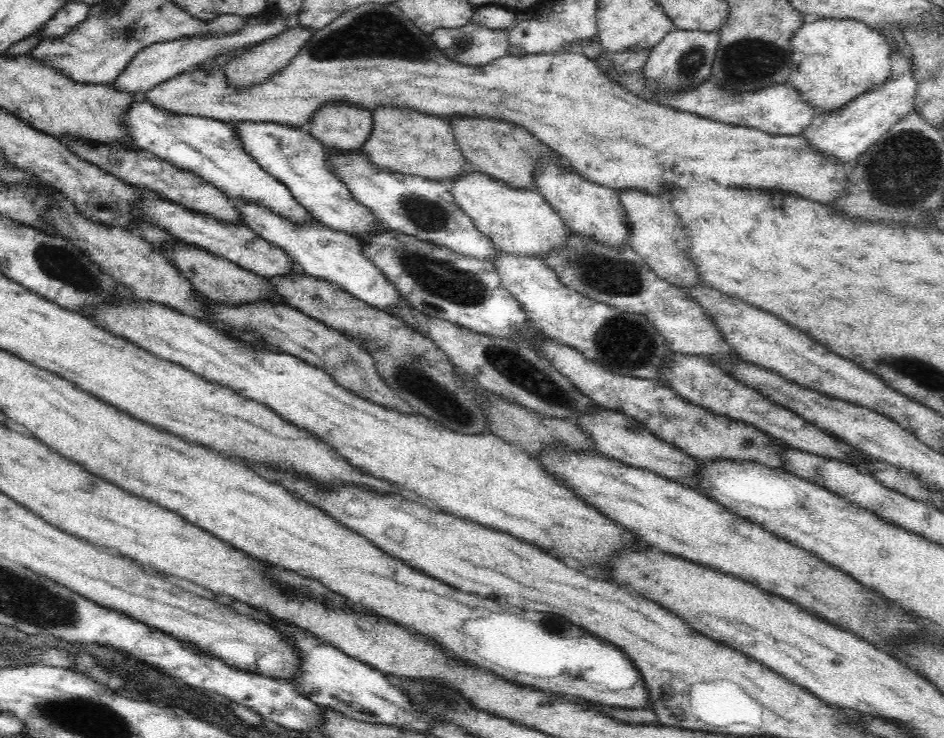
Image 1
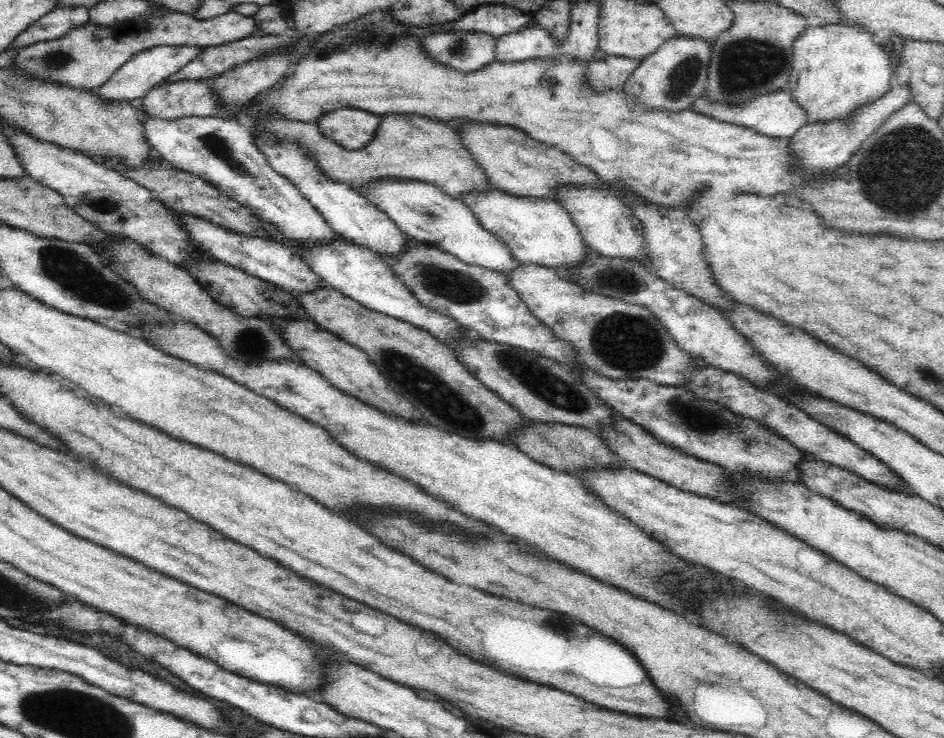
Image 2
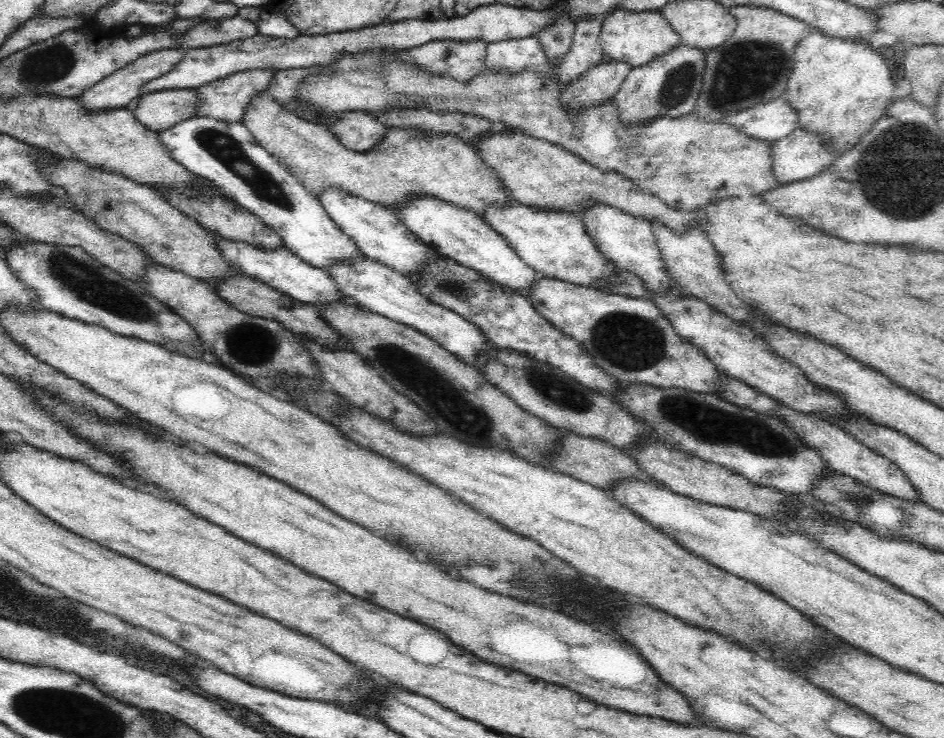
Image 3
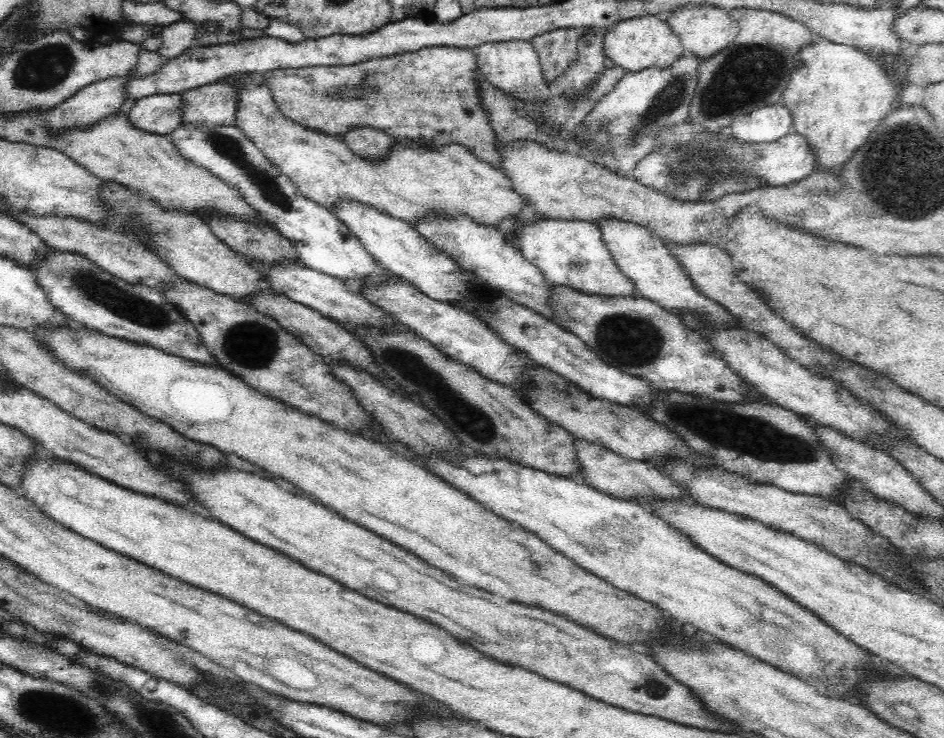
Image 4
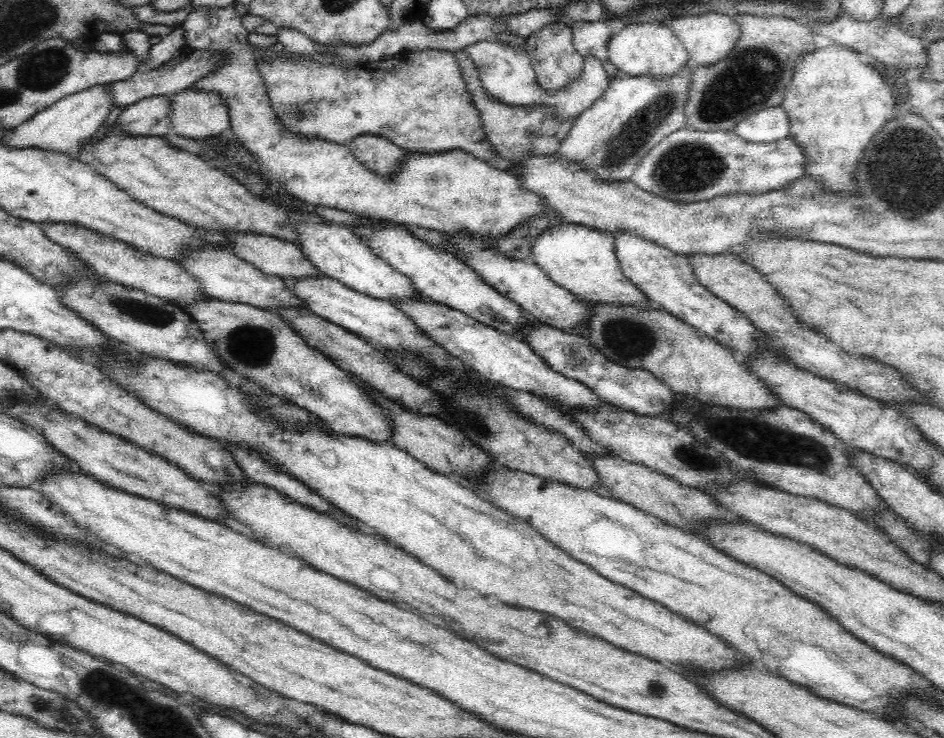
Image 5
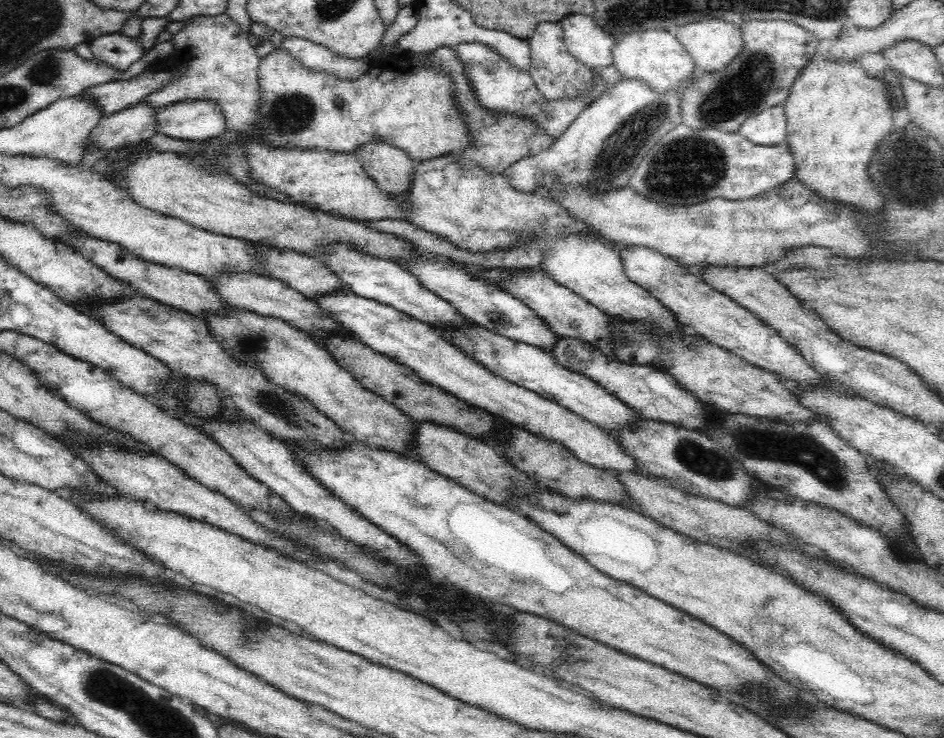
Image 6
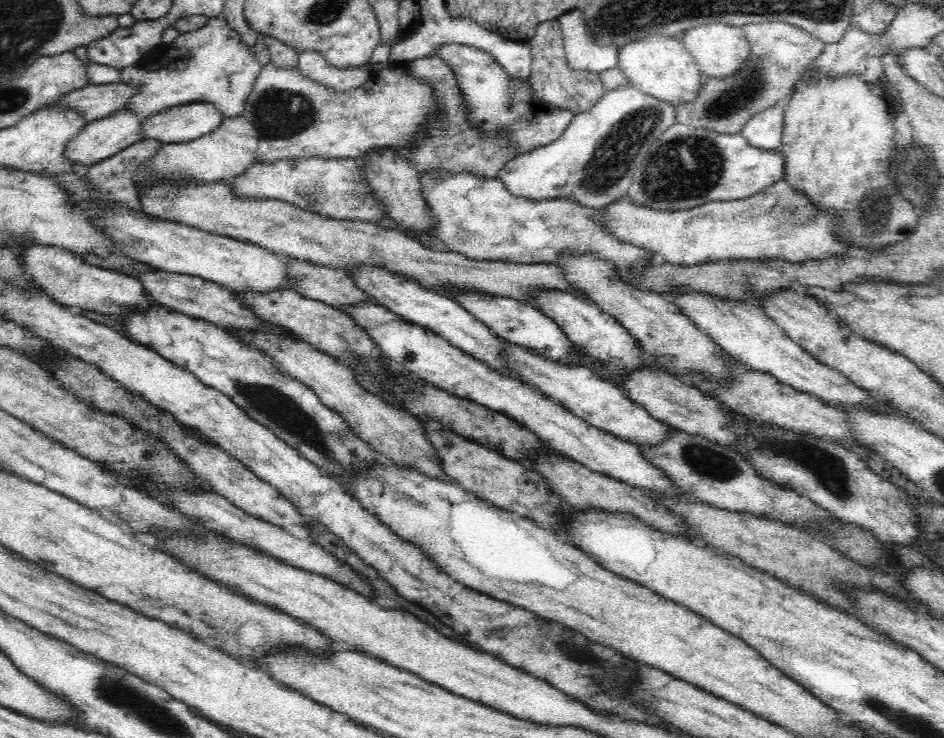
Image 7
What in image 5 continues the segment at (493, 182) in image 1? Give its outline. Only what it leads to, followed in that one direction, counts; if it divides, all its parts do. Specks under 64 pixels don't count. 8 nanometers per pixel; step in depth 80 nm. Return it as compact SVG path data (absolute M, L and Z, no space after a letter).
M562 223L545 228L533 241L530 260L556 285L577 298L618 306L651 306L648 297L624 276L615 254L614 239L607 232L585 224Z

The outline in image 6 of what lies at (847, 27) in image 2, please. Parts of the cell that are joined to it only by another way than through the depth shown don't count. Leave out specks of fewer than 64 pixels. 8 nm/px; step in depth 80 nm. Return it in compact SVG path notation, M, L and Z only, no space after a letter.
M814 55L796 76L784 102L788 124L787 142L795 158L795 179L808 185L820 198L851 204L861 214L874 214L882 208L882 196L868 175L868 162L885 134L891 132L894 111L886 84L880 76L870 76L856 60L831 60Z

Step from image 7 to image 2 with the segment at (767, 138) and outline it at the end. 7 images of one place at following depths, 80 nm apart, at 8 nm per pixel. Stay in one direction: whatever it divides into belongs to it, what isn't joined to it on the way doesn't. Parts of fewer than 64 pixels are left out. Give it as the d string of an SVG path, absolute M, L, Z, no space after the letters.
M788 88L772 90L768 94L760 94L756 98L740 102L740 104L723 104L719 100L711 100L707 97L707 91L705 91L698 98L694 98L694 102L690 102L690 110L727 124L754 130L756 133L764 134L764 136L772 139L791 138L800 128L809 124L806 110L792 98Z

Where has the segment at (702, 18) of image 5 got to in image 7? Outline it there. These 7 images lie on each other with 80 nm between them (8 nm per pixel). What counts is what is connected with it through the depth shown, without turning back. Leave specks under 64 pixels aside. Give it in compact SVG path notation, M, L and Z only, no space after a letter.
M724 22L692 26L692 28L682 32L680 42L694 57L702 78L728 76L730 72L734 72L736 68L742 66L742 62L748 58L748 52L750 52L748 41L746 41L741 27L732 26Z

